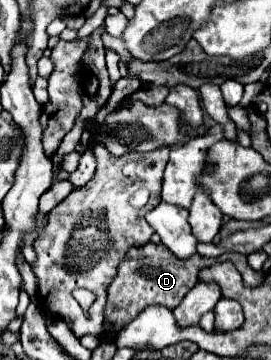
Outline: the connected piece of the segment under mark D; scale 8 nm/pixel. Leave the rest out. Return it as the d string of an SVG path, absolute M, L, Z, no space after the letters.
M146 243L144 247L130 249L124 257L124 261L118 267L118 275L114 277L112 285L108 287L108 305L106 305L106 317L114 323L110 333L120 333L120 329L136 319L136 315L148 307L148 305L164 305L168 309L174 309L180 305L184 295L196 285L200 269L220 262L217 258L204 259L198 253L188 259L176 259L172 253L162 245Z

